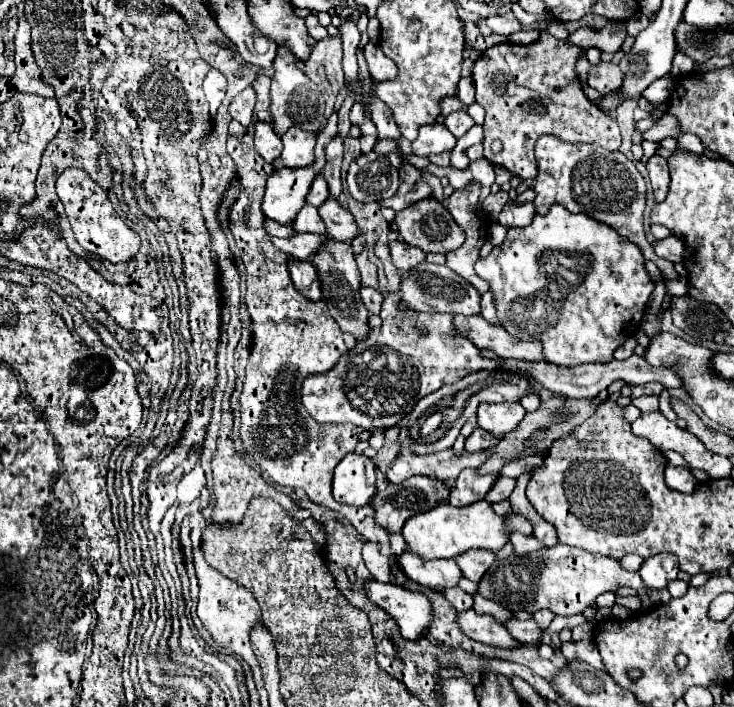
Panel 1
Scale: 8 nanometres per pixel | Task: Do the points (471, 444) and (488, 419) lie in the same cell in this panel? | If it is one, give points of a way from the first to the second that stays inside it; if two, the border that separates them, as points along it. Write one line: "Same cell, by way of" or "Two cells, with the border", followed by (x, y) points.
Two cells, with the border (478, 427), (492, 434), (493, 437), (498, 437), (501, 439)

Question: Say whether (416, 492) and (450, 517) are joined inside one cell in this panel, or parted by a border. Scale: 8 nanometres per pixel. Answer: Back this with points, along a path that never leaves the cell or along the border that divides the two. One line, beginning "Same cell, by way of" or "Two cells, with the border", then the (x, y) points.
Two cells, with the border (401, 532), (402, 528), (404, 527), (404, 524), (408, 521), (408, 518), (411, 518), (416, 514), (431, 510), (435, 505), (446, 502)

